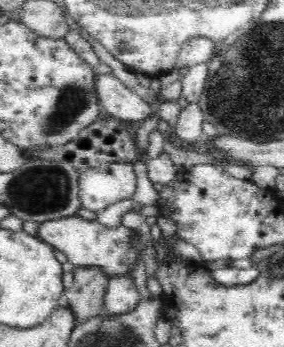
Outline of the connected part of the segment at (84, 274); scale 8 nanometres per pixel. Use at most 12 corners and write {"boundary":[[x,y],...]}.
{"boundary":[[99,265],[74,268],[62,300],[76,321],[103,311],[108,273]]}

